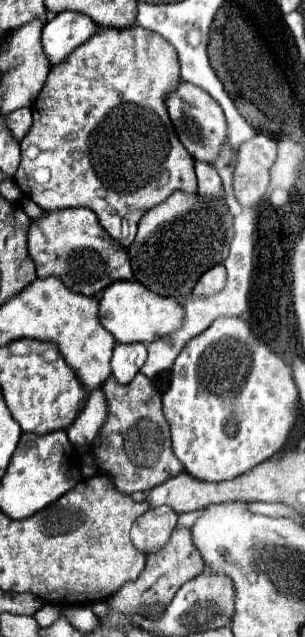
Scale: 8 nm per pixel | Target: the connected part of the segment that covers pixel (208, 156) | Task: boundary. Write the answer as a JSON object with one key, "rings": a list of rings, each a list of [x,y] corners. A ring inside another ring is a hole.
{"rings":[[[181,81],[181,85],[177,85],[177,89],[169,93],[169,97],[165,97],[165,105],[169,109],[169,117],[173,121],[173,127],[177,129],[181,143],[193,155],[193,159],[213,163],[221,145],[227,139],[227,125],[221,107],[205,91],[185,81]]]}

